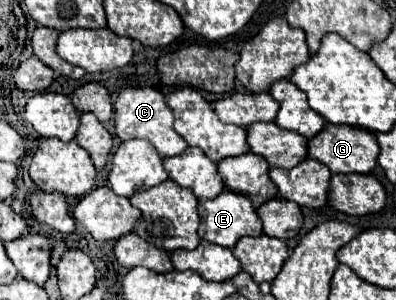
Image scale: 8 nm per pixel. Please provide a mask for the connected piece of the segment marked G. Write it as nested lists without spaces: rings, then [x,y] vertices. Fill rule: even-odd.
[[[328,123],[308,141],[308,157],[324,163],[332,173],[370,173],[378,161],[378,143],[372,131]]]

